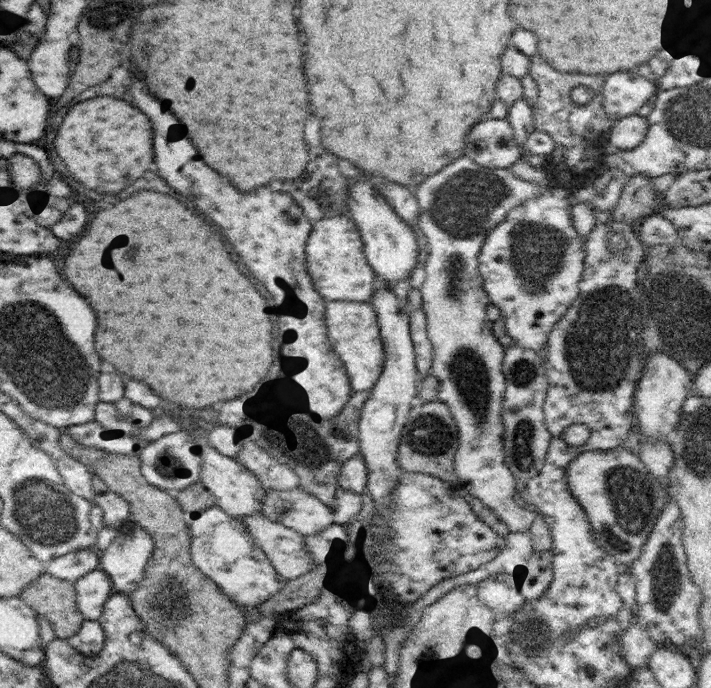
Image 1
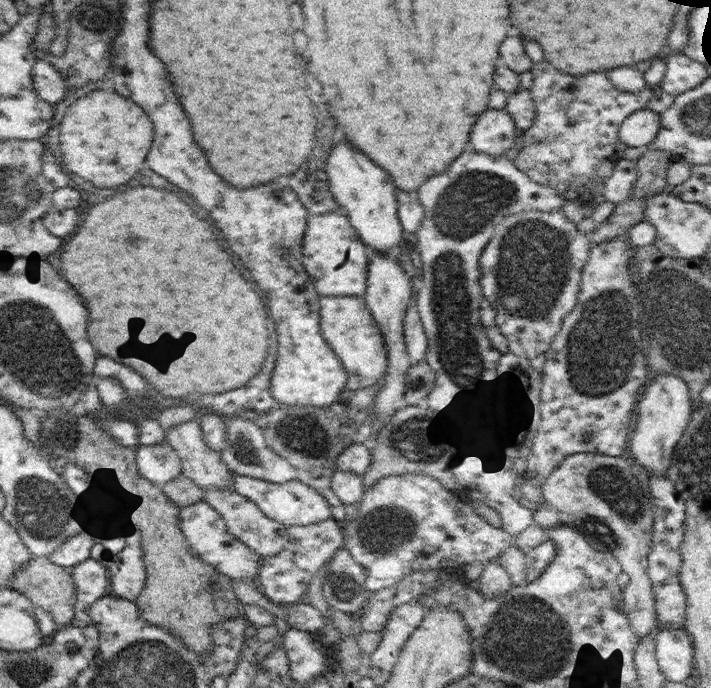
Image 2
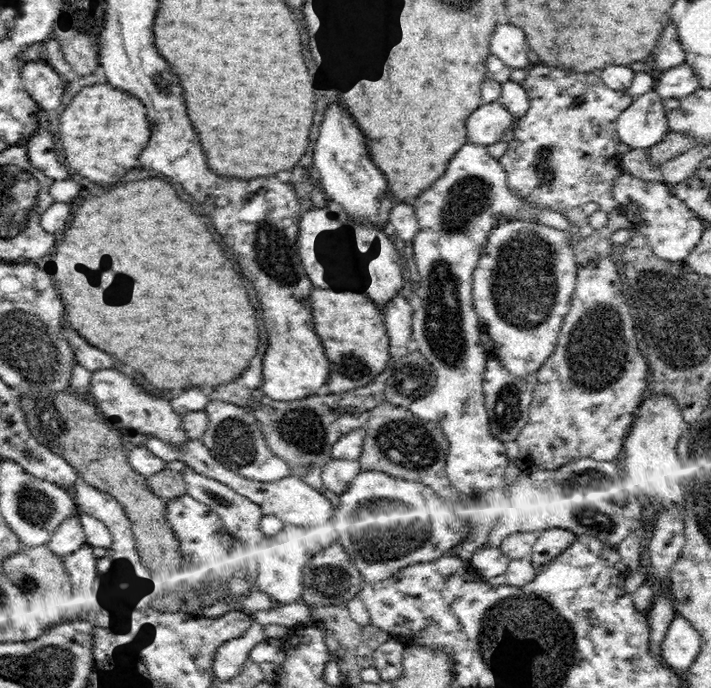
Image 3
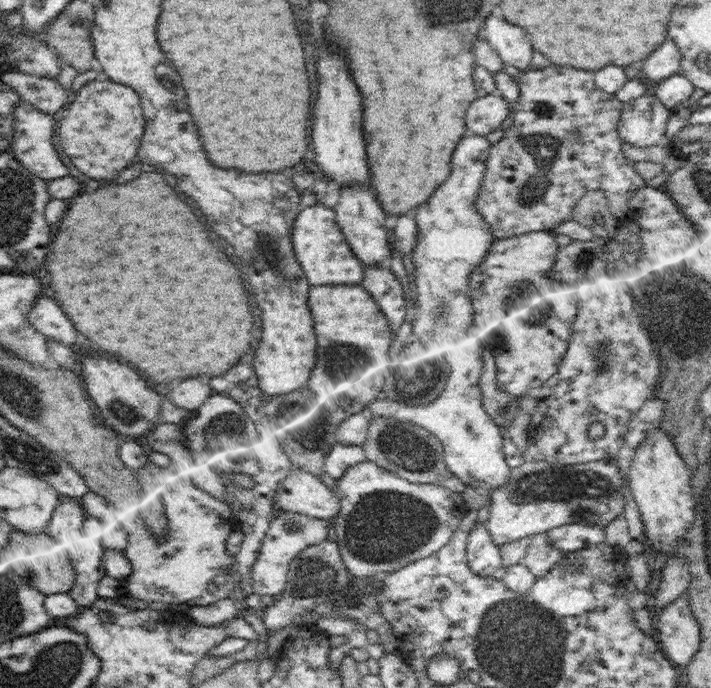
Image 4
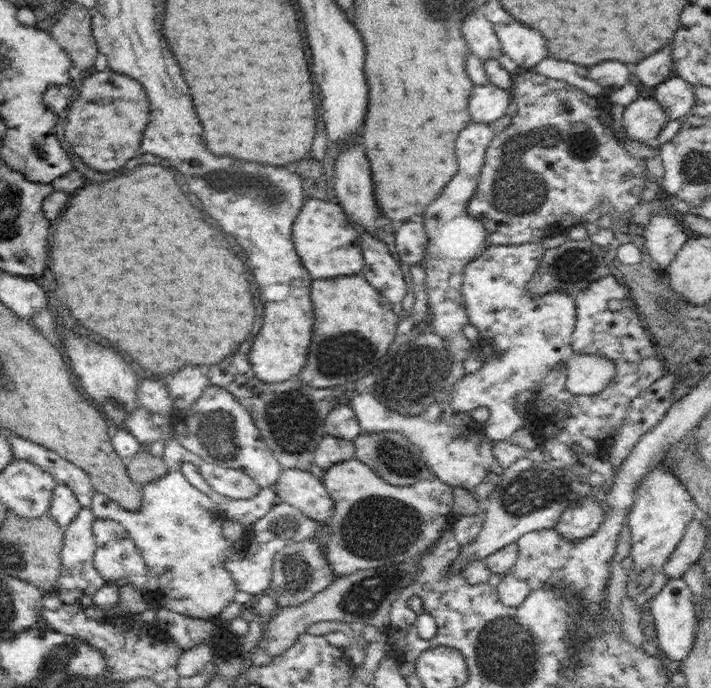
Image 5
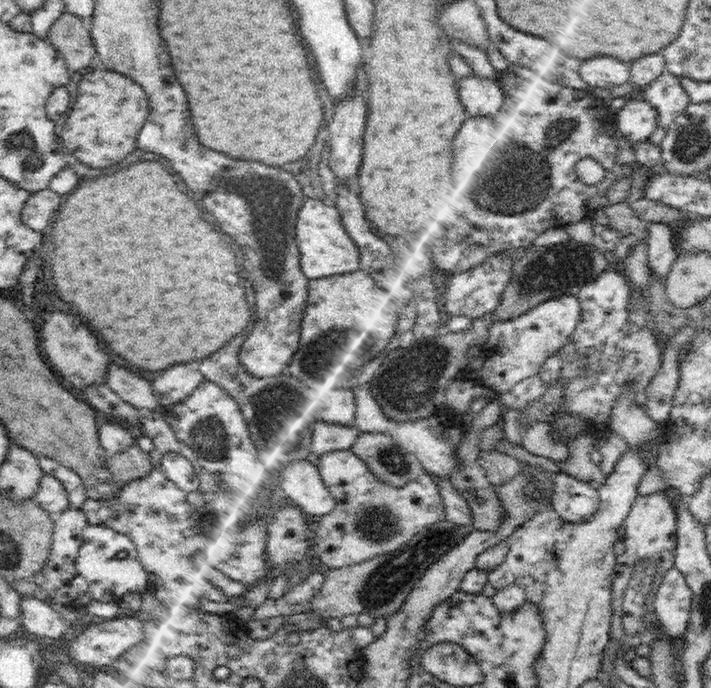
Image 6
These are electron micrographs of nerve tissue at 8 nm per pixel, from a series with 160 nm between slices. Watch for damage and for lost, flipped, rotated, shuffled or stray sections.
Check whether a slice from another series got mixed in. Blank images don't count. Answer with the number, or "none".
none

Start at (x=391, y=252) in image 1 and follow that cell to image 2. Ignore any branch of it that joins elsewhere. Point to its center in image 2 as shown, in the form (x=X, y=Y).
(x=367, y=192)

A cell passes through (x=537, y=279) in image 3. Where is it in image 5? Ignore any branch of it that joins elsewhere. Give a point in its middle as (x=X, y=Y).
(x=524, y=337)

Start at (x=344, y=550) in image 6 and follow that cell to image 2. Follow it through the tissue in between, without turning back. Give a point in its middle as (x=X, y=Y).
(x=408, y=523)

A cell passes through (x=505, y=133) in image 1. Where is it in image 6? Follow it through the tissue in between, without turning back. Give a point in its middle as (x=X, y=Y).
(x=482, y=97)

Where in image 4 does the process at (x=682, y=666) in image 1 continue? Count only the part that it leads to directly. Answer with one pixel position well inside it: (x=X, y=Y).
(x=680, y=634)

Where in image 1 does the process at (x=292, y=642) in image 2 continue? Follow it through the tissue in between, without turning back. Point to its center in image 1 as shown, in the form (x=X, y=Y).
(x=302, y=669)

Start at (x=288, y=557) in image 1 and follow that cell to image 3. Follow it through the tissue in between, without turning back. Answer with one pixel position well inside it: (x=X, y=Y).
(x=242, y=518)

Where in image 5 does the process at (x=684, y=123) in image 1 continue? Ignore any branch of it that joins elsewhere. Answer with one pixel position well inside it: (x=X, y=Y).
(x=708, y=102)

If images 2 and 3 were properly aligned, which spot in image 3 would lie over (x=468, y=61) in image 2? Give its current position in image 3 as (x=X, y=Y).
(x=464, y=62)

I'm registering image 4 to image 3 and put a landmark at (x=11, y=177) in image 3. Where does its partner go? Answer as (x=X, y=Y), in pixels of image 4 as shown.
(x=11, y=178)

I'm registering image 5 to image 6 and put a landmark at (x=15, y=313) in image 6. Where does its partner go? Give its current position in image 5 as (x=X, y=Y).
(x=17, y=309)

